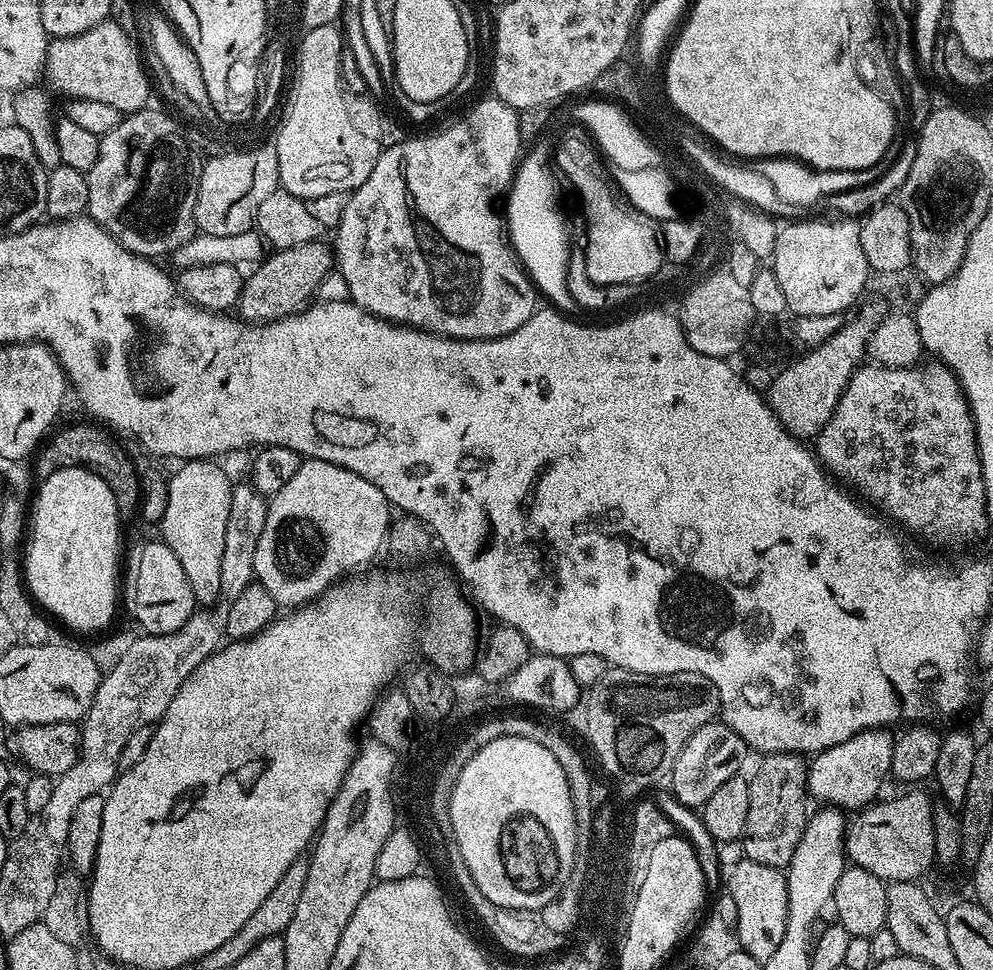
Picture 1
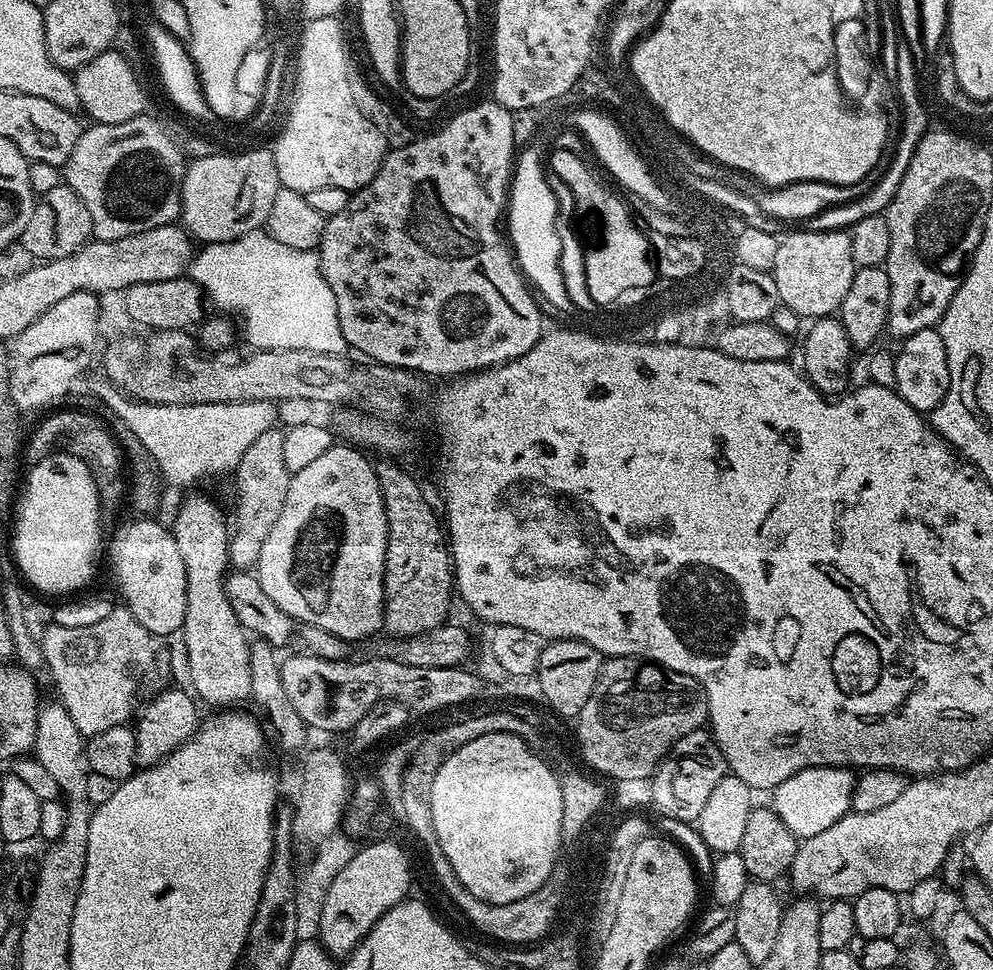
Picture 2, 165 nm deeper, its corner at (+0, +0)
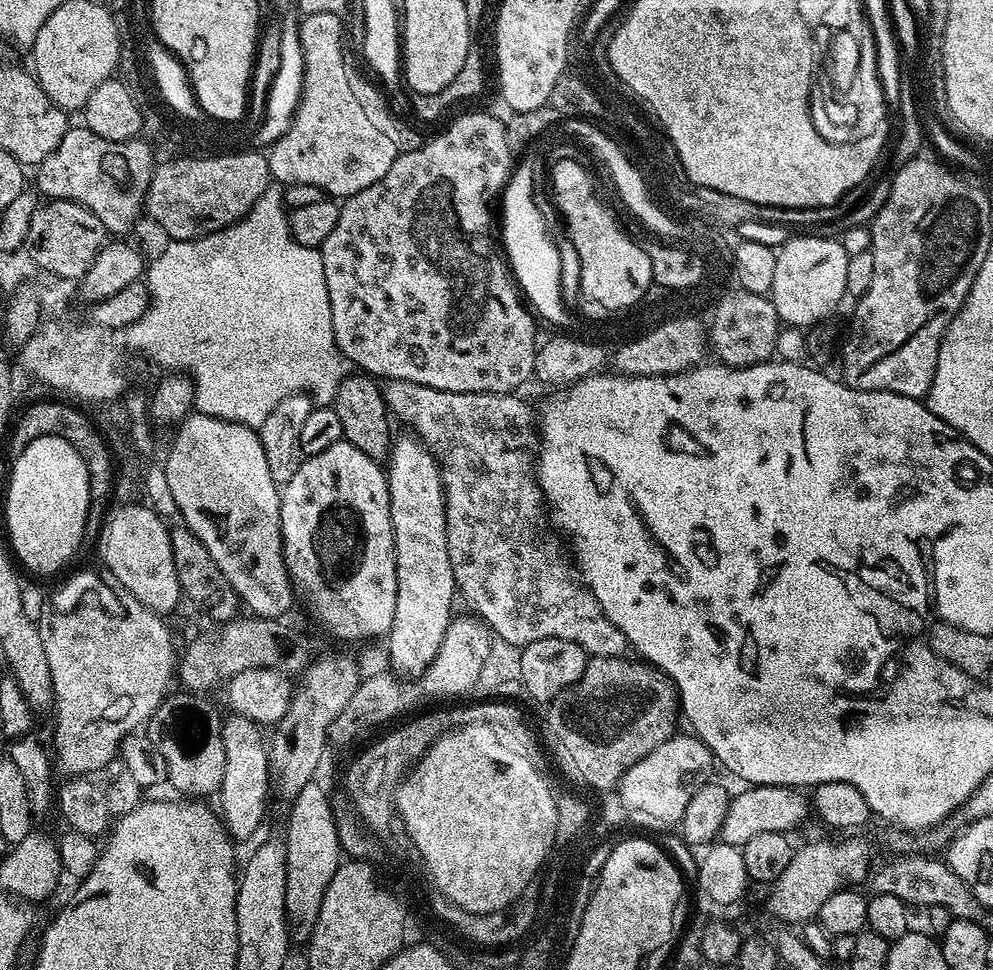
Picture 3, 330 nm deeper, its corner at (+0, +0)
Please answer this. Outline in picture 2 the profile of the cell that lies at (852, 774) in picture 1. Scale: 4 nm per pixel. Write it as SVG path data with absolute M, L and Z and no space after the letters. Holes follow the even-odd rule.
M806 767L796 771L772 790L770 806L794 833L798 840L805 840L828 830L834 822L851 811L855 771L842 767Z

